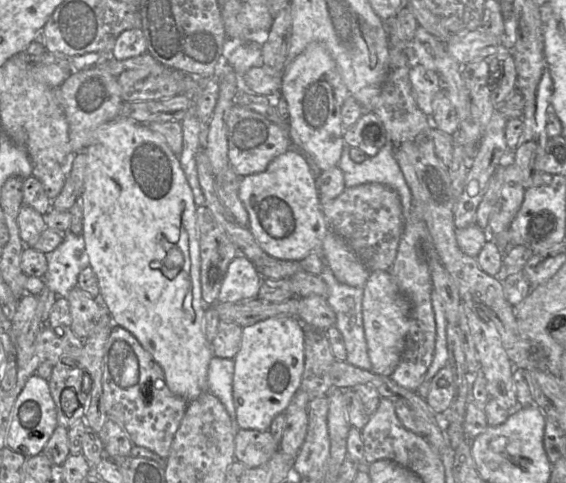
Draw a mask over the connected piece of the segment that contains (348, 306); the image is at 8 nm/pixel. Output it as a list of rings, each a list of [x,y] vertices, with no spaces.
[[[324,258],[320,277],[328,287],[326,300],[335,312],[335,327],[343,336],[346,362],[363,370],[372,370],[363,325],[364,287],[340,283]]]

